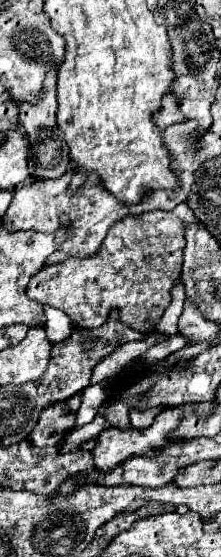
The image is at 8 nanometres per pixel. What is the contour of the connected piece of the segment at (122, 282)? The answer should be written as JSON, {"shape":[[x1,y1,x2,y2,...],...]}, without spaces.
{"shape":[[187,202,179,204,169,212,153,210,141,216,125,216,123,220,115,222,109,228,107,238,101,244,101,250,91,258,79,262,67,260,65,264,53,264,41,268,29,282,27,296,31,300,41,302,43,306,53,306,63,310,77,328,99,328,109,320,111,310,117,310,119,322,125,322,127,326,133,326,133,330,149,334,155,330,165,308,171,304,171,288,181,280,185,228,189,222,197,222,197,216,193,214,193,210,189,210]]}

